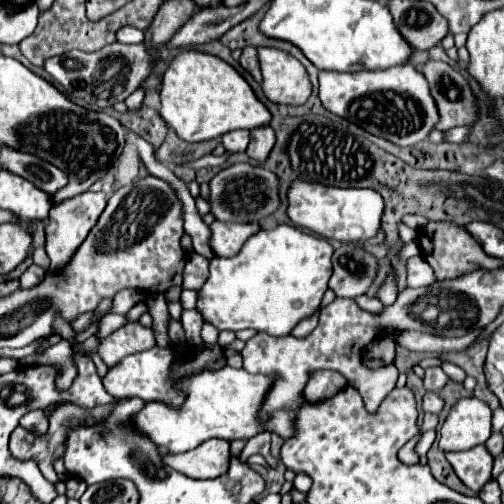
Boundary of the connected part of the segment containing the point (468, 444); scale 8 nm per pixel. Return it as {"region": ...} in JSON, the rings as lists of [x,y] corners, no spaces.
{"region":[[[475,396],[457,400],[451,406],[439,434],[439,448],[443,452],[467,450],[483,444],[491,436],[489,406]]]}

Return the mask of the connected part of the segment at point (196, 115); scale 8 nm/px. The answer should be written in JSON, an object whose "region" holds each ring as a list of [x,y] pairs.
{"region":[[[181,50],[171,60],[171,64],[167,66],[167,70],[163,74],[163,80],[161,80],[161,118],[185,142],[203,142],[203,140],[223,136],[225,132],[231,132],[231,130],[253,130],[253,128],[271,124],[271,112],[255,96],[253,88],[245,82],[245,78],[239,72],[235,72],[235,68],[231,68],[227,62],[223,62],[217,56],[201,54],[201,52],[193,52],[193,50]]]}

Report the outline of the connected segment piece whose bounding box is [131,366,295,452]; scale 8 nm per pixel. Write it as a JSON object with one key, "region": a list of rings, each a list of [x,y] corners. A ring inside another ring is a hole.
{"region":[[[223,366],[219,370],[203,370],[175,382],[175,388],[185,394],[185,402],[179,408],[173,408],[165,402],[145,402],[141,412],[131,416],[131,428],[135,432],[141,432],[141,436],[147,436],[165,452],[187,452],[209,438],[249,440],[263,430],[277,432],[281,438],[287,440],[289,436],[293,436],[295,412],[275,412],[267,424],[261,424],[257,420],[257,412],[271,382],[273,378],[249,374],[243,368],[237,370],[231,366]]]}

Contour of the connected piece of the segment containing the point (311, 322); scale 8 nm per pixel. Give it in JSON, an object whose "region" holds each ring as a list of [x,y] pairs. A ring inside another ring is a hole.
{"region":[[[319,310],[308,318],[302,319],[292,330],[291,335],[295,337],[305,337],[309,335],[317,326],[319,320]]]}

